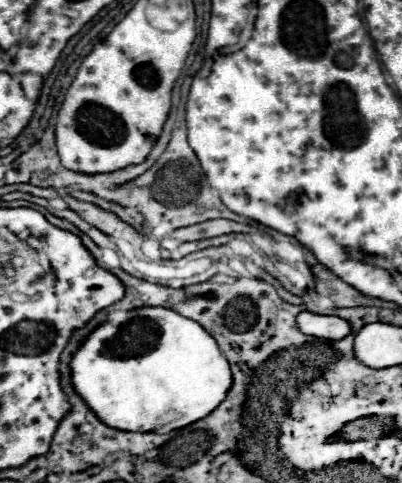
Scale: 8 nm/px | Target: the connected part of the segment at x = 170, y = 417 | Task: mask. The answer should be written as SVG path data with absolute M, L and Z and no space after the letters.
M146 306L146 308L136 308L132 314L138 314L134 316L128 324L124 326L114 326L110 322L98 326L90 336L88 340L74 352L72 356L72 362L70 362L70 368L72 368L72 384L76 388L76 392L84 398L84 402L96 412L96 416L108 424L110 428L118 428L118 430L128 430L128 432L172 432L172 430L178 430L178 428L184 428L196 420L202 420L206 418L214 408L218 408L218 404L226 398L230 386L232 386L232 372L230 372L230 364L228 360L224 358L224 354L220 352L216 340L194 320L190 318L184 318L180 316L178 312L174 310L168 310L168 308L152 308L152 306Z

